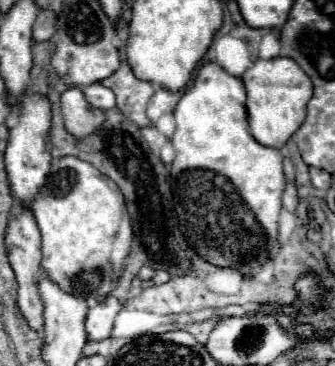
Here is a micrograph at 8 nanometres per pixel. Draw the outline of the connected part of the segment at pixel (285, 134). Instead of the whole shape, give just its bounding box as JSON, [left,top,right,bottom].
[242,57,312,149]

